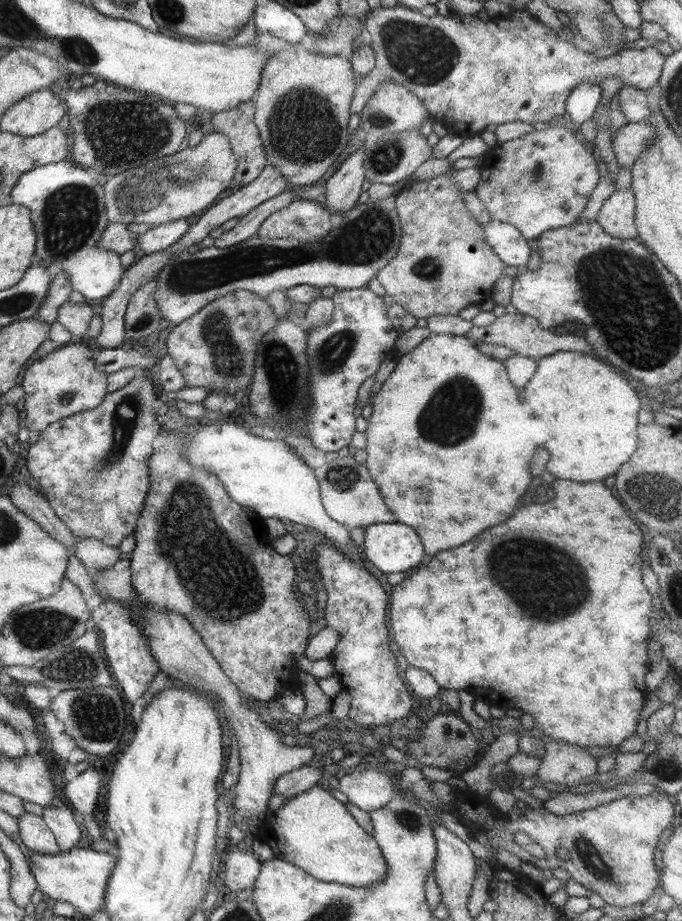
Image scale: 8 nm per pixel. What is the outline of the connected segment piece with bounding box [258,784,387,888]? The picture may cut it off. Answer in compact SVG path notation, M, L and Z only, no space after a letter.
M315 784L306 791L283 800L278 808L268 813L268 820L260 827L258 835L263 843L267 838L275 840L277 850L273 850L273 858L281 858L321 882L367 888L375 882L381 882L381 878L385 878L387 865L377 843L356 823L353 816L345 809L345 805L334 798L323 784Z

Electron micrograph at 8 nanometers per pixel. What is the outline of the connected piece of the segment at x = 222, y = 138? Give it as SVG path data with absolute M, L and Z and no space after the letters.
M211 132L199 144L160 157L145 165L133 167L108 177L104 188L104 205L108 222L160 225L209 208L217 194L229 190L237 160L228 146L225 134Z

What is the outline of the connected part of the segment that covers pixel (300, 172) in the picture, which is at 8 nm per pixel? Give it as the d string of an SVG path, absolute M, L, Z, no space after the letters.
M272 37L267 48L269 52L265 68L260 70L260 80L254 96L253 122L257 127L259 138L265 152L266 160L271 167L279 171L285 183L290 186L302 187L313 185L329 168L329 165L341 154L350 132L347 130L351 97L357 81L351 63L337 56L323 56L313 51L301 48L299 42L289 44Z

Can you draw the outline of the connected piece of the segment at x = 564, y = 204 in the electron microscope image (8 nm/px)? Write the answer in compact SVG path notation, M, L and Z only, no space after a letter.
M549 126L542 130L533 129L533 132L523 134L521 138L513 138L513 140L508 140L507 142L500 142L497 146L490 148L483 156L485 158L483 158L483 163L480 164L479 181L477 181L477 185L473 188L476 197L481 200L491 219L513 225L521 232L521 236L526 241L536 239L541 233L547 230L558 229L573 223L575 218L583 212L583 206L585 206L591 190L593 190L593 187L600 179L599 172L597 171L595 153L583 146L581 142L578 142L571 130L565 128L565 126Z

